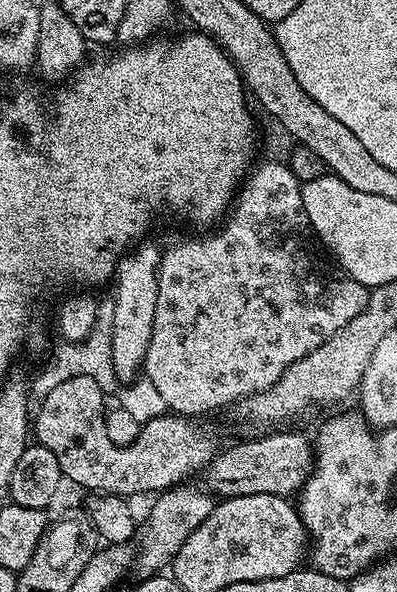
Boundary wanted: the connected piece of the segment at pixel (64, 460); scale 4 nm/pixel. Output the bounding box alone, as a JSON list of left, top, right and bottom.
[33,377,183,498]

